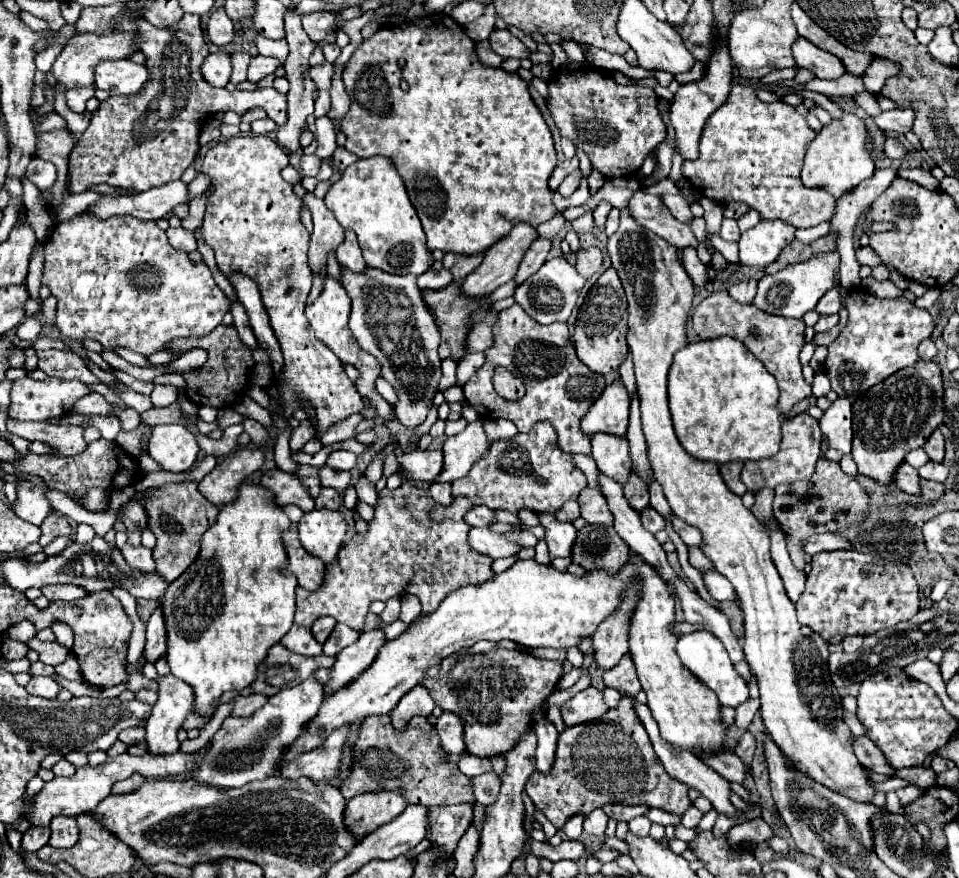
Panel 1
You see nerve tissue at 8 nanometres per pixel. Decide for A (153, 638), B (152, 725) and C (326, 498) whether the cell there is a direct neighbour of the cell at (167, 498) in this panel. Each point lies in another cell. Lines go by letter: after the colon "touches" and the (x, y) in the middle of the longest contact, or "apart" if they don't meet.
A: apart
B: touches (200, 546)
C: apart

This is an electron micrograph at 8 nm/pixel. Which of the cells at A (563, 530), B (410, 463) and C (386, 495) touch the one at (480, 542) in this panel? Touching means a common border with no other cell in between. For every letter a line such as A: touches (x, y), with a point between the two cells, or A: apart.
A: apart
B: apart
C: touches (477, 550)

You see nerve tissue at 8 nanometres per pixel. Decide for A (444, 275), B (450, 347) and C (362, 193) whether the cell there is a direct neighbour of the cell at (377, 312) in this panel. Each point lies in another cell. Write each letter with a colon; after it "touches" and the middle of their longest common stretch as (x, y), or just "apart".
A: touches (417, 283)
B: touches (434, 321)
C: touches (392, 273)

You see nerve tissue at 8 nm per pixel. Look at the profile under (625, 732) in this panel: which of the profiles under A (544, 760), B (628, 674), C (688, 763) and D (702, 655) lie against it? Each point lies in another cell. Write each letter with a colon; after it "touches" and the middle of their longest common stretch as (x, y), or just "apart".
A: touches (554, 757)
B: touches (628, 696)
C: touches (654, 750)
D: apart

